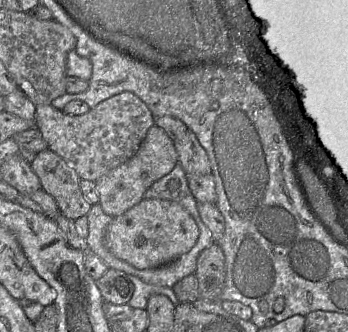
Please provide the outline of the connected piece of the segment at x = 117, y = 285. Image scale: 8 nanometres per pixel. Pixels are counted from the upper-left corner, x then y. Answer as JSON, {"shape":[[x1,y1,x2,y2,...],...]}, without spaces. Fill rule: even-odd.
{"shape":[[111,267,95,282,103,300,115,305,127,304,134,292,129,275]]}

